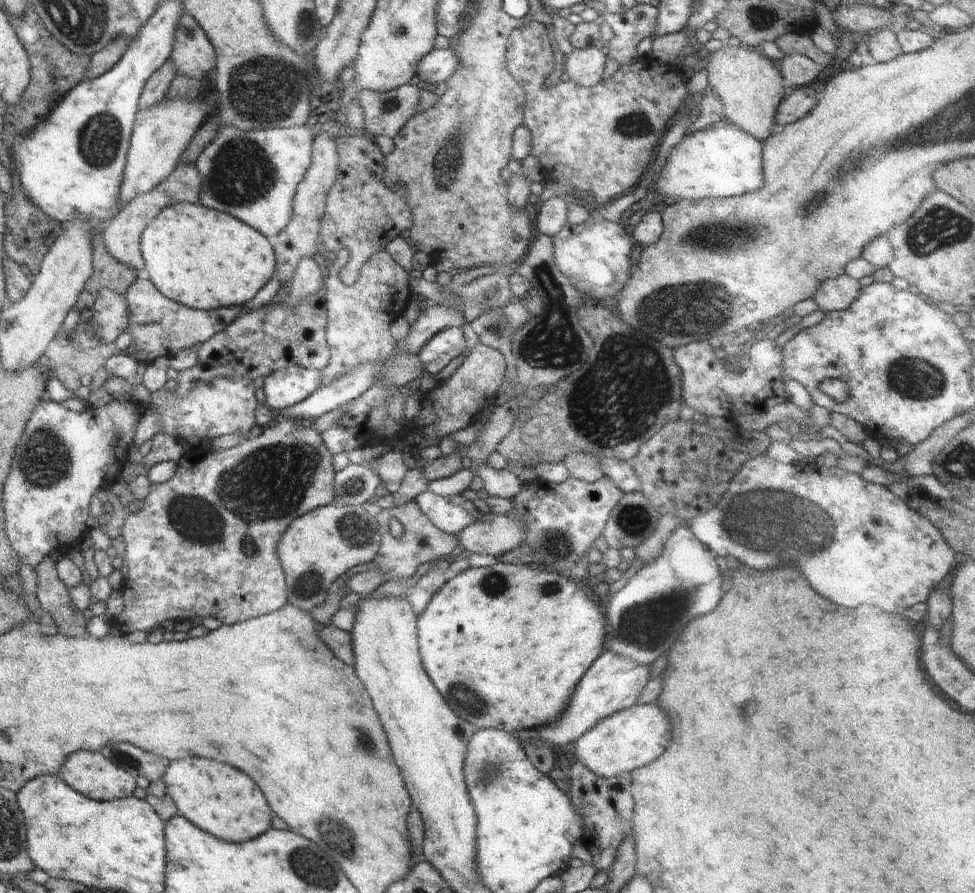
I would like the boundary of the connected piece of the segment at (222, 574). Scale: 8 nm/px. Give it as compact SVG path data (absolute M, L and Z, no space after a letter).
M280 418L274 426L265 427L259 436L249 437L242 443L223 450L216 450L212 446L205 445L202 447L191 447L177 461L177 470L174 475L166 482L152 483L150 485L148 495L141 501L142 506L135 514L127 514L122 524L122 538L127 544L123 561L127 562L128 575L124 579L124 588L134 590L138 600L128 600L122 612L116 617L113 624L124 635L135 630L144 630L149 632L160 626L161 622L175 622L178 620L190 621L194 616L212 616L218 618L221 624L230 625L232 622L236 624L238 620L248 620L259 616L270 614L274 610L282 608L288 602L286 579L282 565L278 562L278 540L294 518L298 518L306 512L310 512L315 508L333 504L334 502L334 467L332 467L332 457L330 450L326 450L324 446L299 445L299 434L306 428L301 425L302 418L290 418L284 420Z

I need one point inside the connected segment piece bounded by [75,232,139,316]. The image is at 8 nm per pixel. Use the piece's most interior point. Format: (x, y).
(108, 273)

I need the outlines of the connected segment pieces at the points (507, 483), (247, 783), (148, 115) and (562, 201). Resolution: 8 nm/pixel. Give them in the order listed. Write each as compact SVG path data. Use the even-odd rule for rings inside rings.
M488 464L478 466L478 476L483 482L482 496L498 496L500 498L513 498L522 490L522 480L518 474L507 469L494 469Z
M188 756L180 762L170 762L161 778L178 814L190 820L204 832L230 842L242 842L264 834L270 828L272 810L266 804L260 788L234 766L226 766L214 760ZM226 792L228 792L228 820L226 820Z
M203 97L198 100L164 100L154 108L138 110L138 120L134 122L134 148L130 149L130 164L126 164L126 184L122 186L122 204L118 206L122 210L138 196L150 194L165 178L169 178L170 173L179 163L180 155L198 128L204 122L204 116L209 111L210 106L206 104Z
M548 197L539 208L537 219L533 222L535 231L554 238L564 228L567 222L569 199L563 197Z

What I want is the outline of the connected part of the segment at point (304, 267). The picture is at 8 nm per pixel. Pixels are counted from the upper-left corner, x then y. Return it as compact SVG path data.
M310 256L300 260L291 280L284 298L284 304L288 306L296 306L306 296L323 292L325 284L320 267Z

